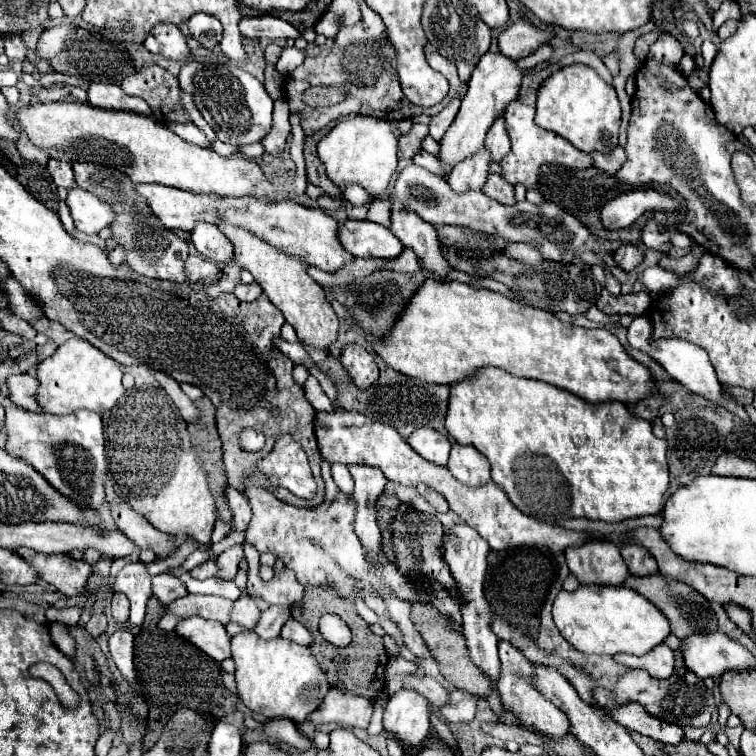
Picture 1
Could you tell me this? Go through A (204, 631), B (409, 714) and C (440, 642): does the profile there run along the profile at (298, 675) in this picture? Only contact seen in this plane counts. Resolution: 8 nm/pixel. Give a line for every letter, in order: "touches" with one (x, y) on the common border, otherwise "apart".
A: touches (229, 647)
B: apart
C: apart

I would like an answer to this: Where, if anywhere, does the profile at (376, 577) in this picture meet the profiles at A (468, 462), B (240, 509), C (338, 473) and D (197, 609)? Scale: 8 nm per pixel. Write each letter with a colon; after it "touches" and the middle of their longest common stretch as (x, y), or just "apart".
A: apart
B: touches (250, 509)
C: touches (345, 493)
D: apart

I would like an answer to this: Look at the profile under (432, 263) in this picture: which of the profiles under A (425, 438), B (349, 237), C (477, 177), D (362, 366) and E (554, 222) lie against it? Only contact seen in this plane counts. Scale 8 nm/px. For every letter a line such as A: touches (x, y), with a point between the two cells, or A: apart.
A: apart
B: touches (396, 237)
C: apart
D: apart
E: touches (415, 212)

